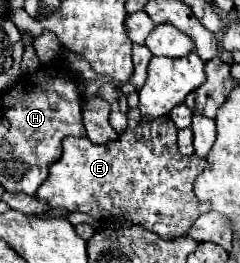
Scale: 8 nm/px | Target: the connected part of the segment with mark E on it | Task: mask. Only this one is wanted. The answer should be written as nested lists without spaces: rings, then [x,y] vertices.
[[[128,108],[128,128],[118,136],[114,142],[106,144],[92,144],[86,136],[82,138],[64,138],[64,154],[60,156],[58,162],[50,166],[48,178],[42,182],[38,188],[36,196],[40,200],[48,200],[52,208],[66,208],[70,212],[84,212],[90,214],[96,220],[106,220],[106,218],[126,218],[136,222],[138,226],[158,234],[160,238],[172,238],[172,236],[182,236],[186,230],[194,224],[194,220],[210,212],[210,206],[196,198],[194,194],[194,180],[202,174],[206,160],[198,158],[196,154],[192,156],[182,156],[176,146],[176,126],[170,122],[168,116],[156,118],[156,120],[144,120],[138,112],[138,108]]]

